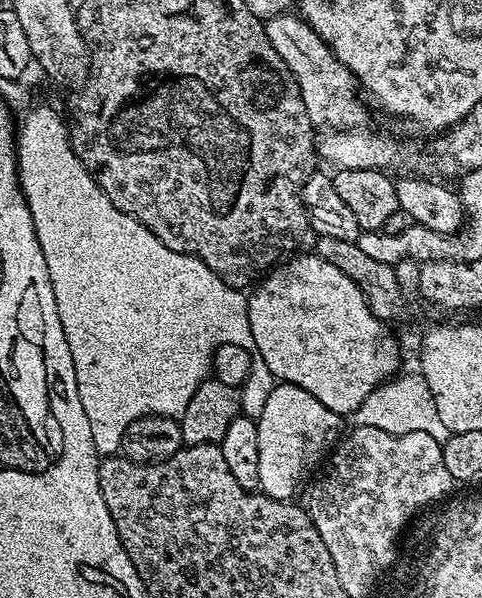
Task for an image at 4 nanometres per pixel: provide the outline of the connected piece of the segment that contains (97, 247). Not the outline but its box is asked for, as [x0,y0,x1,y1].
[16,111,252,457]

